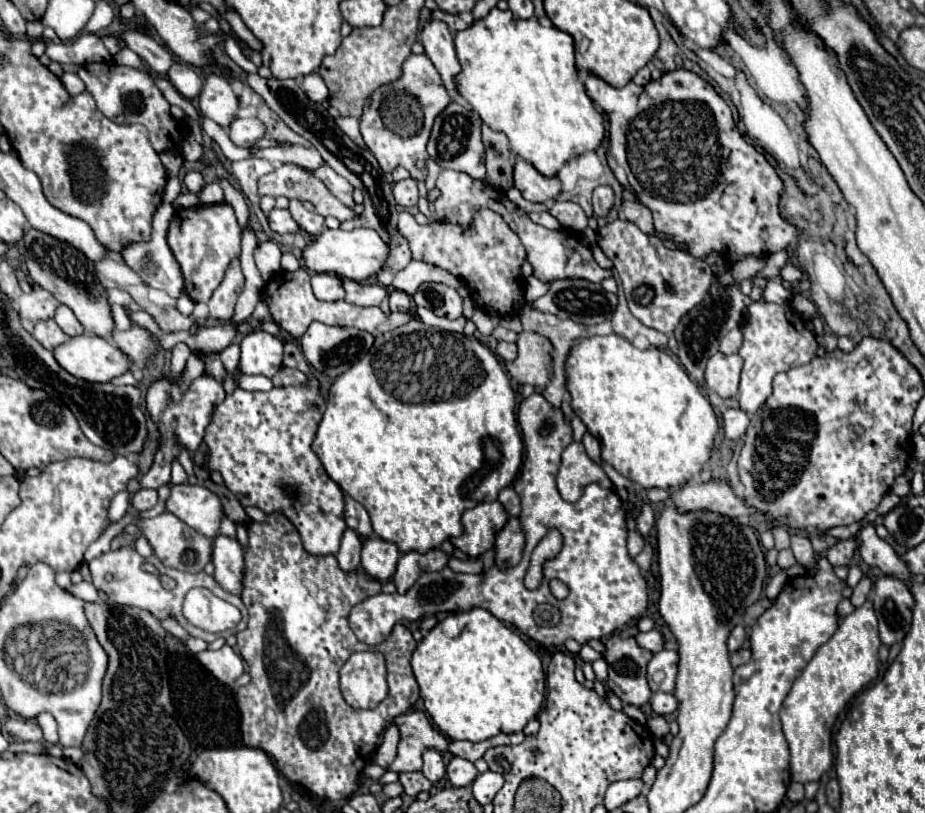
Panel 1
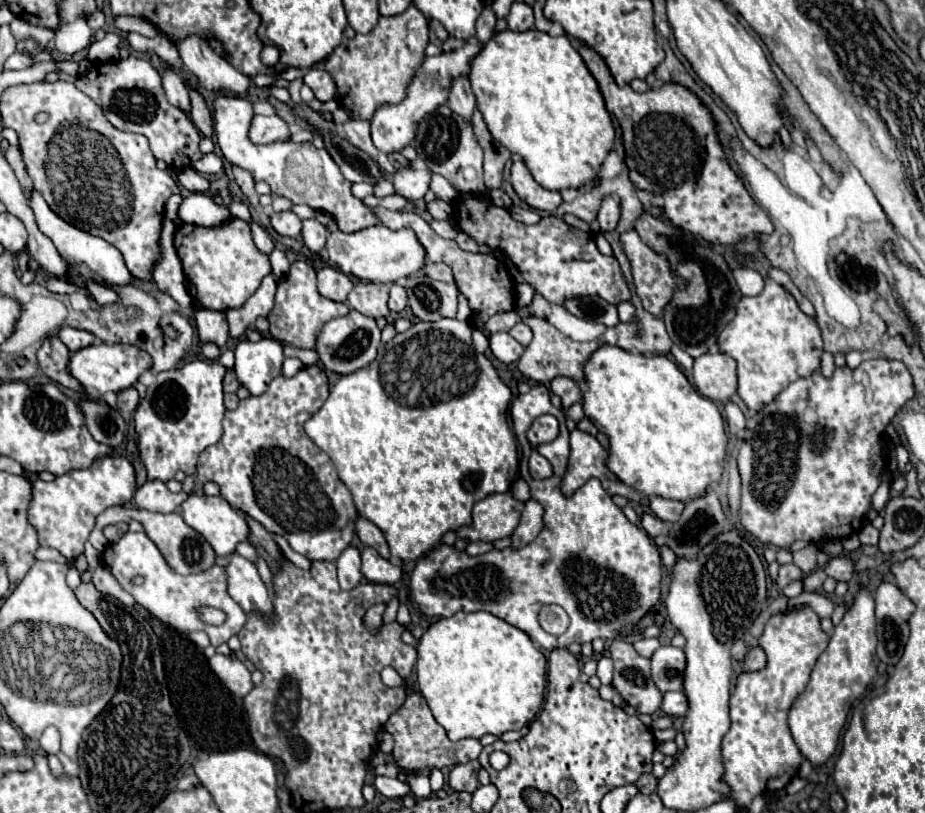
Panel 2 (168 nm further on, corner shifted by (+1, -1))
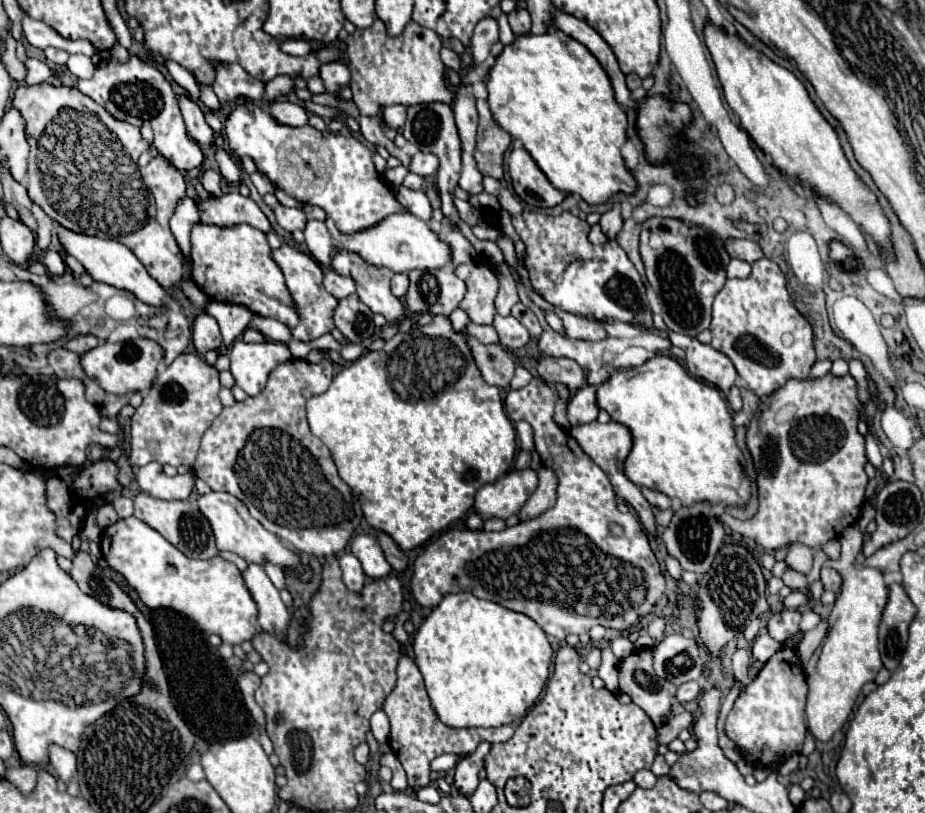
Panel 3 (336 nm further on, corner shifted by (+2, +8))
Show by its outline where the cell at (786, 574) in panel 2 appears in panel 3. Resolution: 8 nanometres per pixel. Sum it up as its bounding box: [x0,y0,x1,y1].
[783,568,807,590]

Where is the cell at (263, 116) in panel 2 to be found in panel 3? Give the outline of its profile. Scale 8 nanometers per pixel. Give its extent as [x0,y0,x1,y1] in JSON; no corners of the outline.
[269,102,307,126]

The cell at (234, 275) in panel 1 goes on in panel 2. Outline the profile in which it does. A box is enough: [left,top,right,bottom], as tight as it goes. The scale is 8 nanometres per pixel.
[194,309,228,347]

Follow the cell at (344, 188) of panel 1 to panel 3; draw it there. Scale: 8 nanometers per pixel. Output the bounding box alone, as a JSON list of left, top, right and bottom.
[223,102,405,234]

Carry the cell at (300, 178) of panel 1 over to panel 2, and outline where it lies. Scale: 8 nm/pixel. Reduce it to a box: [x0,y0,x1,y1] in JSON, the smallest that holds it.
[374,207,514,337]

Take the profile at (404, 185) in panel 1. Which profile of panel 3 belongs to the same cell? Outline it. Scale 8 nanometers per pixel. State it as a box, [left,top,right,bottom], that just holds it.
[407,152,439,178]

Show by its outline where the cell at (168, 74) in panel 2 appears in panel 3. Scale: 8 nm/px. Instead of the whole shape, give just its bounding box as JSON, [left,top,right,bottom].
[179,94,213,146]

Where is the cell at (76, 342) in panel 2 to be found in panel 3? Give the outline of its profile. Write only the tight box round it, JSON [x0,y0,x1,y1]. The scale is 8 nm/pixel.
[65,334,99,354]

